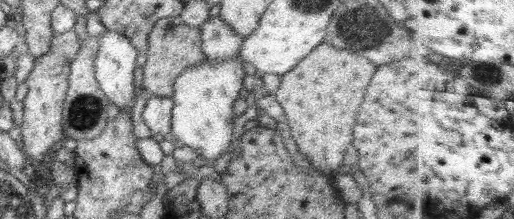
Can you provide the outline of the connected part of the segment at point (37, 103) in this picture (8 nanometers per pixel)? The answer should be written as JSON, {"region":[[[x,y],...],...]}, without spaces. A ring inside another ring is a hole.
{"region":[[[74,28],[61,35],[53,36],[48,51],[34,60],[33,70],[25,79],[28,92],[23,100],[23,123],[20,129],[24,143],[23,151],[33,159],[33,163],[44,161],[46,152],[58,141],[66,139],[63,132],[63,103],[69,88],[70,64],[80,48]]]}

